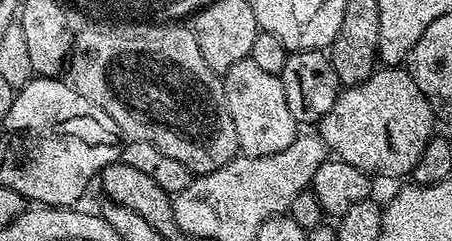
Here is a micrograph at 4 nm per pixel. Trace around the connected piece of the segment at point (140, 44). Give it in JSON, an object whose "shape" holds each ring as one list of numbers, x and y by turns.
{"shape":[[182,22,90,23,73,33,68,80,116,122,126,140,152,142,160,154,176,158,195,177,219,170,239,155,222,76,204,62,193,27]]}

